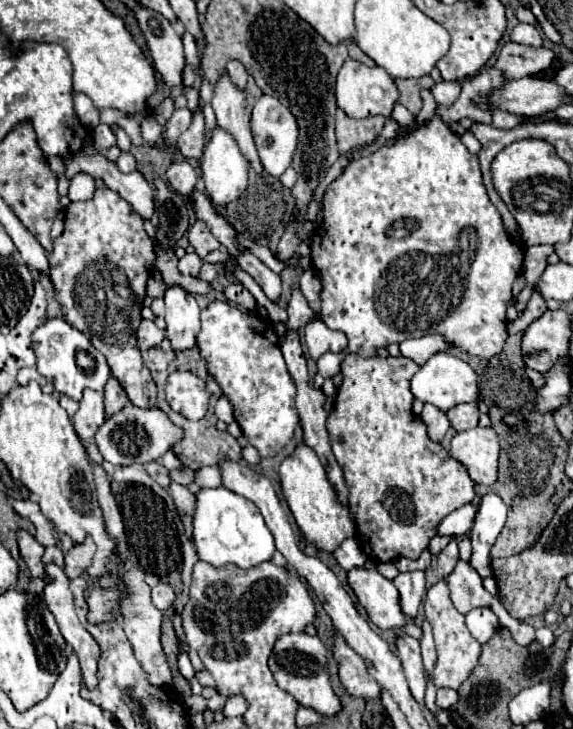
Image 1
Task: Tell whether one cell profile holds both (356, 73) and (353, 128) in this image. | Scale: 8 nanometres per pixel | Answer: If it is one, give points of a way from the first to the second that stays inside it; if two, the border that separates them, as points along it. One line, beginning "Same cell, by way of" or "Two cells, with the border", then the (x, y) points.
Two cells, with the border (338, 108), (341, 108), (349, 117), (352, 118), (365, 118), (375, 115), (384, 115), (386, 118)

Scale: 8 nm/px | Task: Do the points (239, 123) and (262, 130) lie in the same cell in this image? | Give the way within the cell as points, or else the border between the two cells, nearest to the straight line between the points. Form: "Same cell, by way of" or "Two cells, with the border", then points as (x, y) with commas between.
Two cells, with the border (251, 107), (250, 128), (252, 131), (252, 136), (254, 137), (254, 142), (257, 148), (259, 159), (261, 160), (261, 165), (265, 173)

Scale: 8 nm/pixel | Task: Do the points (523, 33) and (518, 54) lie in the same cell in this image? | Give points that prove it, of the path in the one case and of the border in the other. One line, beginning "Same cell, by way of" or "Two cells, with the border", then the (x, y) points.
Two cells, with the border (511, 41), (514, 41), (515, 43), (520, 43), (521, 45), (530, 46), (541, 46), (542, 44)

